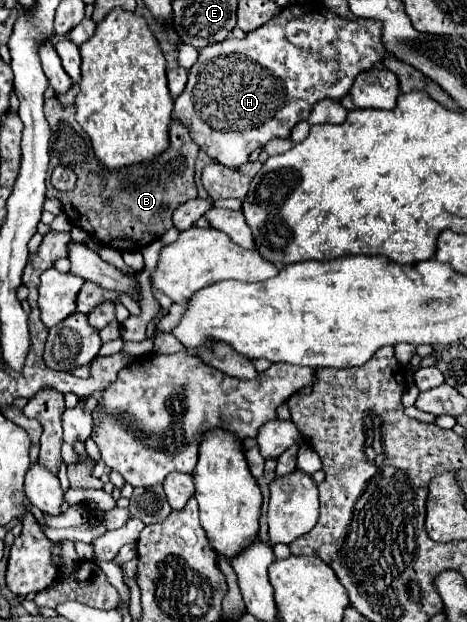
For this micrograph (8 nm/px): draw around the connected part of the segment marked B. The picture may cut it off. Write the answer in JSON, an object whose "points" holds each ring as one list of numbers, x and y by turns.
{"points":[[45,99,45,117,49,121,51,127,51,163,49,163,49,173,57,167,69,167,75,171,77,175,77,185,73,191,59,191,55,189,51,183,47,183,47,197,57,197,63,203,63,211,69,217,69,221,73,225,79,225,81,229,85,229,93,239,97,239,101,245,105,247,113,247,117,251,129,251,129,249,143,249,145,245,149,245,153,239,159,239,165,229,169,229,171,223,171,215,173,209,179,203,185,203,191,197,197,197,197,187,193,181,195,175,195,157,197,157,197,147,191,141,187,129,181,123,171,123,169,125,169,147,167,151,163,151,161,155,157,155,151,161,143,161,131,167,123,167,121,171,115,169,105,169,101,165,101,161,95,157,91,141,87,137,87,133,81,129,81,125,75,121,75,107,61,107,57,99]]}

